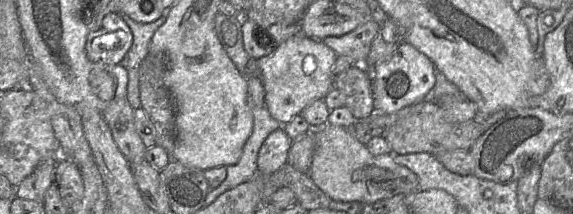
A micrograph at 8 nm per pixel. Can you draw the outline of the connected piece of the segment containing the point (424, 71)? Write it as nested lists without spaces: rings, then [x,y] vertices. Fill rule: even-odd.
[[[408,41],[402,42],[387,60],[372,69],[374,110],[386,114],[396,113],[431,97],[436,84],[433,62]]]

